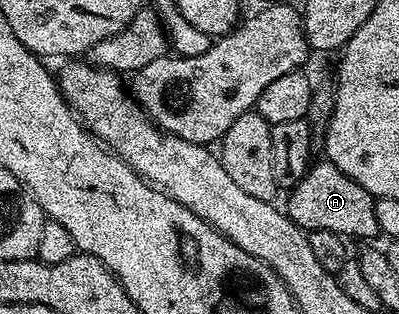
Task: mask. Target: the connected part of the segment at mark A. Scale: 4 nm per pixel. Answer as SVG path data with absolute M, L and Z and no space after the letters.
M327 159L317 160L305 173L303 179L292 186L287 194L288 206L286 212L288 220L293 221L297 227L311 231L334 231L339 237L351 239L351 237L377 237L381 236L378 227L378 218L374 215L374 203L376 198L366 191L350 175L342 175L334 163Z

